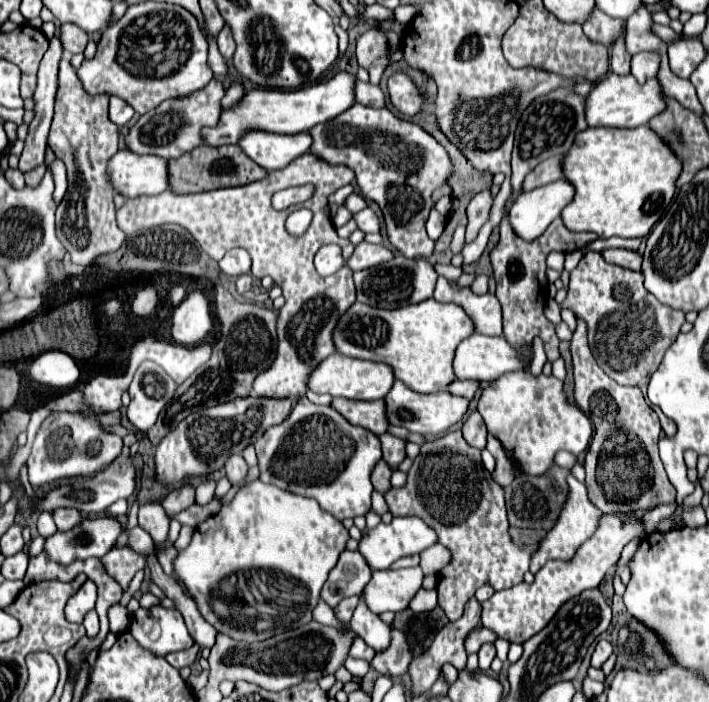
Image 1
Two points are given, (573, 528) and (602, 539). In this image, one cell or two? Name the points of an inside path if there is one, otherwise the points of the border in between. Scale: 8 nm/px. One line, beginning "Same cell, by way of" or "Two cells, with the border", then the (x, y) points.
Two cells, with the border (573, 558), (577, 553), (578, 547), (581, 547), (582, 543), (589, 540), (593, 536), (594, 531), (597, 531), (602, 513)

